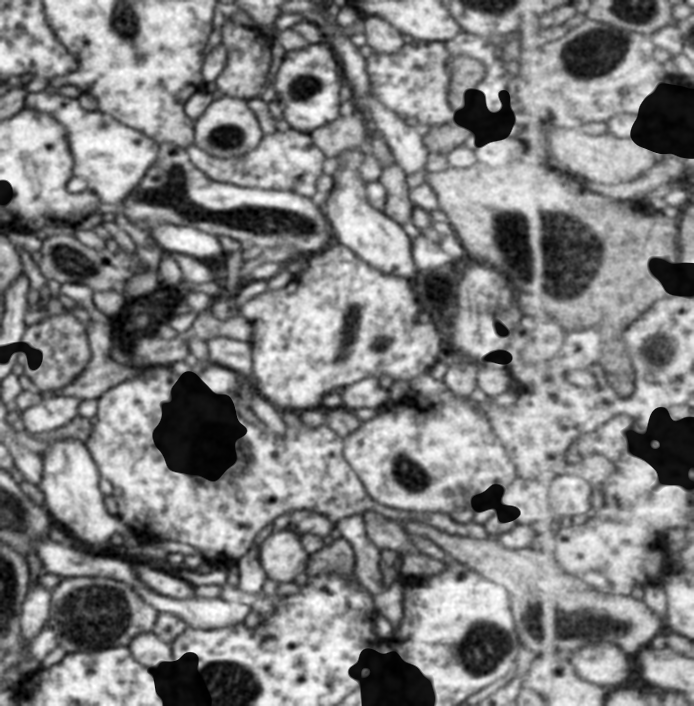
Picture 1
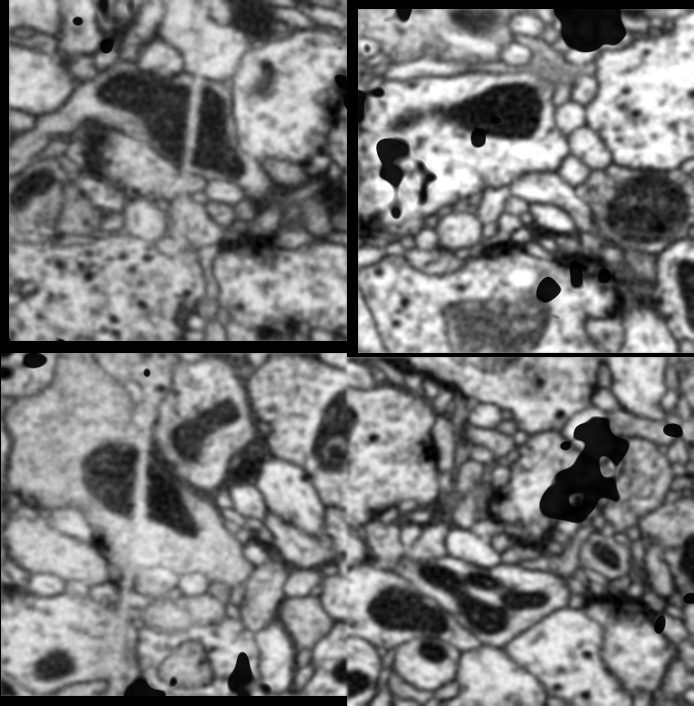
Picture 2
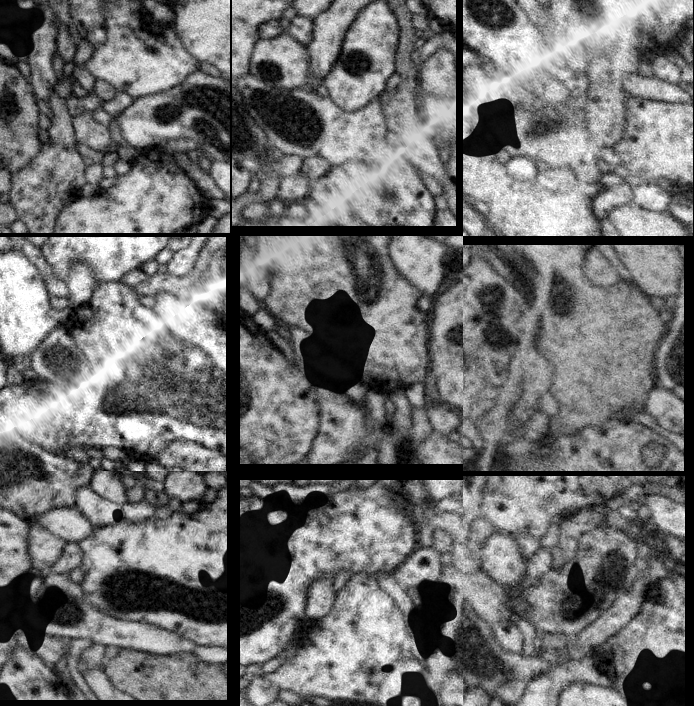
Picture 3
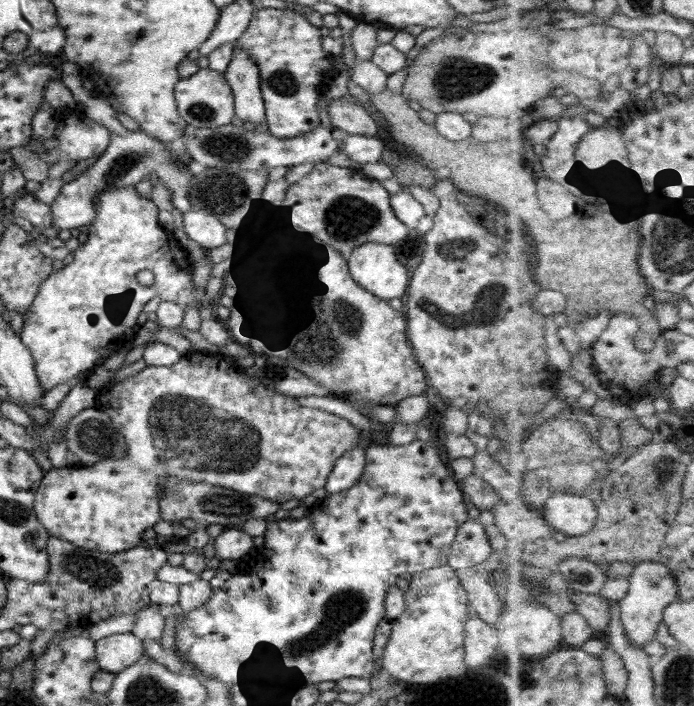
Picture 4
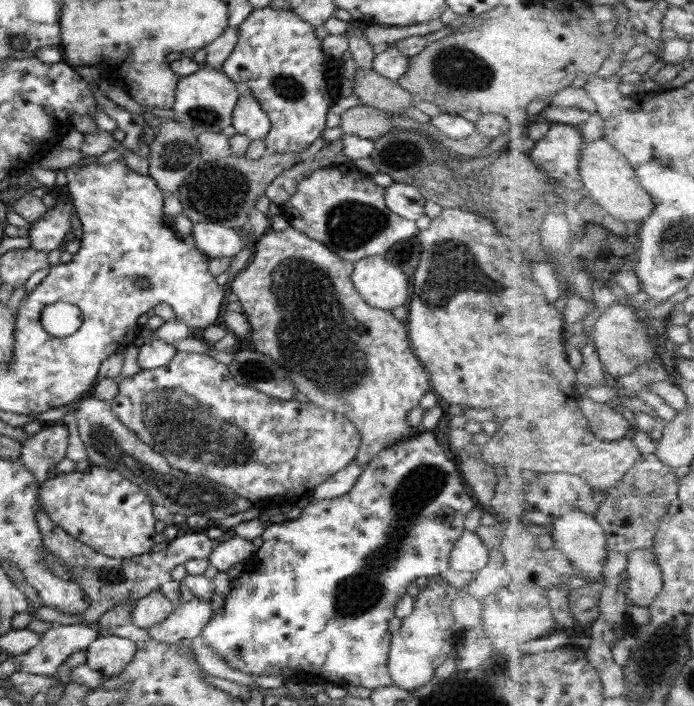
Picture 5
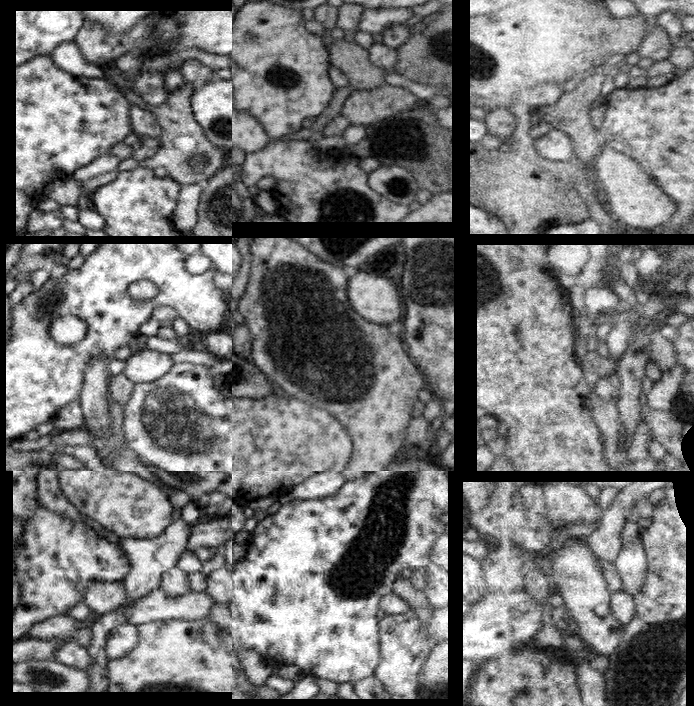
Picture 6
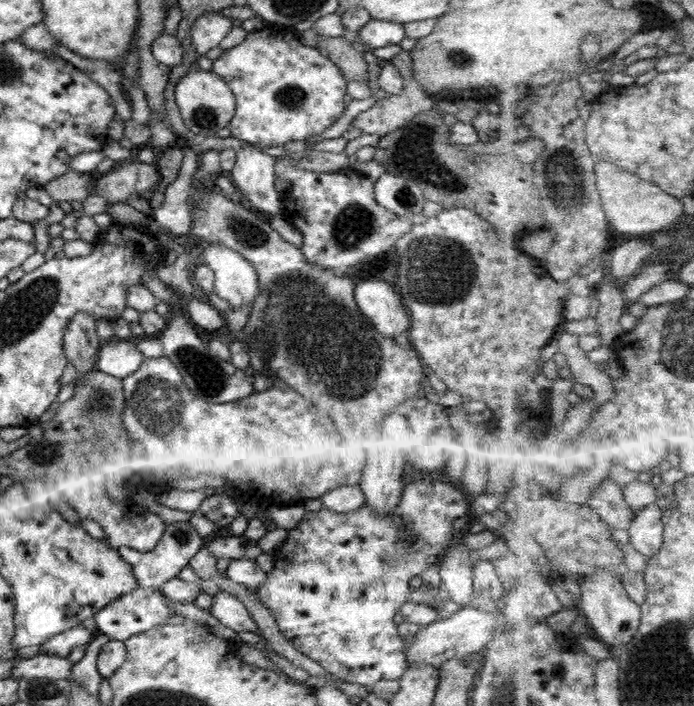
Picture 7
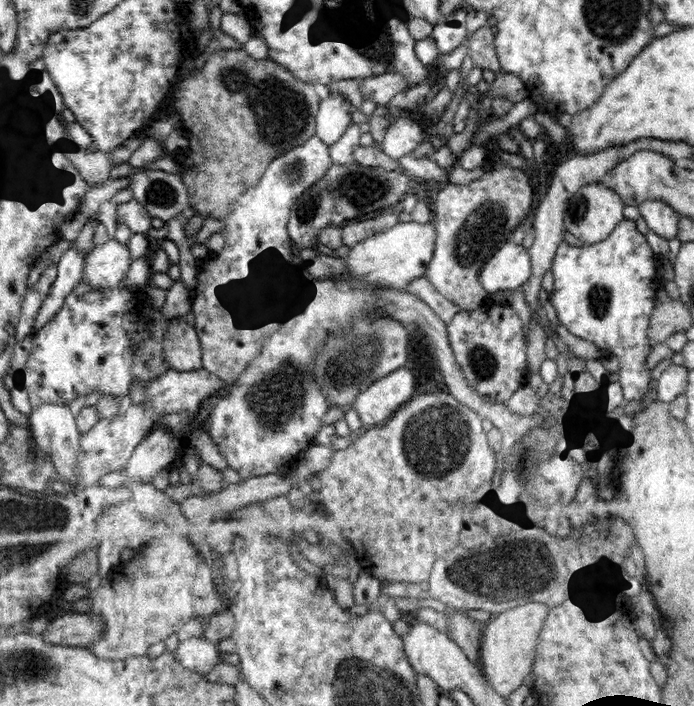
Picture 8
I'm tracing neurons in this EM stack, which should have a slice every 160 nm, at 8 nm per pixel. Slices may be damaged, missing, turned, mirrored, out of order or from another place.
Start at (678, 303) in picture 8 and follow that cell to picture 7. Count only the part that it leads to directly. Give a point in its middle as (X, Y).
(349, 60)

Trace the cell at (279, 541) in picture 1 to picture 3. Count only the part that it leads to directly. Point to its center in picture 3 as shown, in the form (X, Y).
(186, 484)

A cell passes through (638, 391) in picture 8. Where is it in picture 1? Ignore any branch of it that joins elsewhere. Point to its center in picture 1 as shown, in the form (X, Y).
(307, 87)

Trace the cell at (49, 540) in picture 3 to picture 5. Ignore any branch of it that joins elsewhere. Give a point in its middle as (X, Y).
(108, 656)

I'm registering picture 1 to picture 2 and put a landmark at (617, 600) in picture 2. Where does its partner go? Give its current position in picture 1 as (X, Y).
(49, 217)

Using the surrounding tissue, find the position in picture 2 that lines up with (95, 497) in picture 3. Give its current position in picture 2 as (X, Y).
(551, 196)

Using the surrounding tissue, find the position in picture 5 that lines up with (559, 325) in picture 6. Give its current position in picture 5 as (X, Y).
(545, 316)

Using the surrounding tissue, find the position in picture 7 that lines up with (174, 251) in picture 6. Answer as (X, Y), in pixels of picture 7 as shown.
(161, 243)

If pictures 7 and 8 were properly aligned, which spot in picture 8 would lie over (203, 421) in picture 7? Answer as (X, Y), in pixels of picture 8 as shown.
(273, 220)

